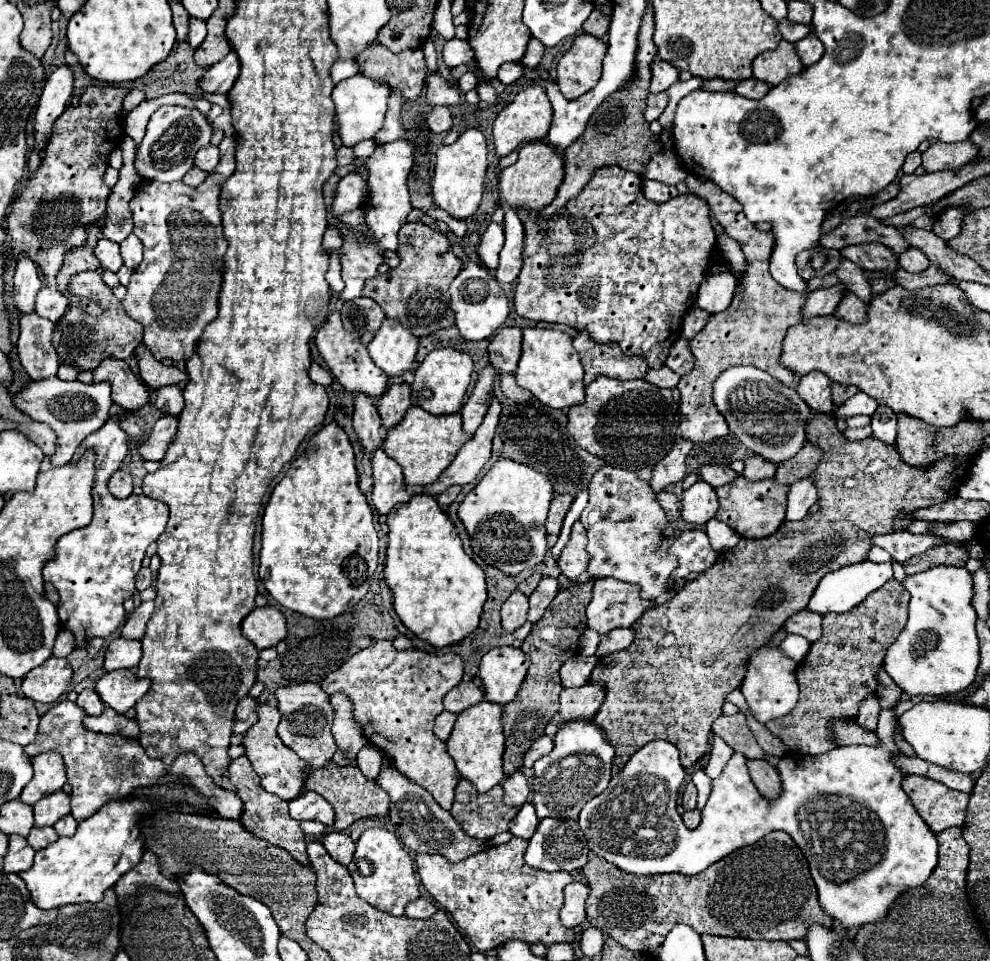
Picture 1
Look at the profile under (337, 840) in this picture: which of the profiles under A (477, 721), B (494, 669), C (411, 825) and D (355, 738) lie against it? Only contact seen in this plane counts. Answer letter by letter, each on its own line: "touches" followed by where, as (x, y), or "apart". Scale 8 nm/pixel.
A: apart
B: apart
C: apart
D: apart

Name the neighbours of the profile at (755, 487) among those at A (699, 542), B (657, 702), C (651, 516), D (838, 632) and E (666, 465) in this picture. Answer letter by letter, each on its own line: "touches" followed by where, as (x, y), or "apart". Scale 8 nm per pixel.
A: apart
B: touches (764, 536)
C: apart
D: apart
E: apart

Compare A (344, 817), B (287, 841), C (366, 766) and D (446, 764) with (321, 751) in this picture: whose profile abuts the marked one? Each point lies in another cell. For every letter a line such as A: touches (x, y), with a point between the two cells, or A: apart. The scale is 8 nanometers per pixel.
A: touches (319, 768)
B: apart
C: apart
D: touches (324, 690)

